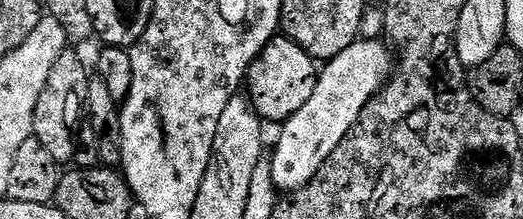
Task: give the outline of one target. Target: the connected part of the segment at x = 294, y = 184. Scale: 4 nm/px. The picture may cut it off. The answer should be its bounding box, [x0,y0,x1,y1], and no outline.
[270,41,394,192]

